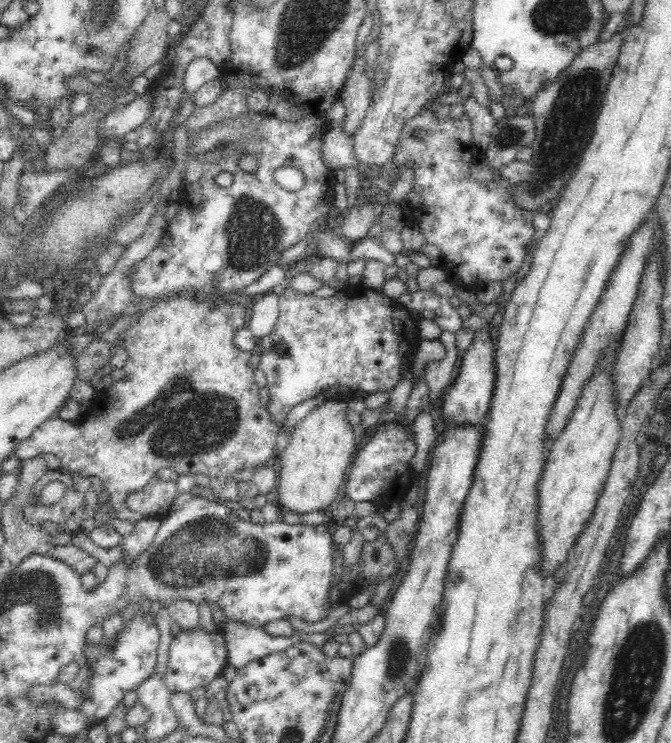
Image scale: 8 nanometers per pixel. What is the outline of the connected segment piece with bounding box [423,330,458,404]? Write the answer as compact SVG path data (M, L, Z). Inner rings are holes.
M443 330L439 341L446 348L446 355L443 360L428 362L425 367L424 382L428 385L430 402L435 404L437 400L446 394L452 385L452 370L458 359L458 349L456 349L456 334L449 330Z

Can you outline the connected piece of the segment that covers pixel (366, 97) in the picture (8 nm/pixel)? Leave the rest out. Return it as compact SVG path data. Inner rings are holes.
M358 56L354 63L353 73L340 93L340 101L346 109L346 118L340 127L350 136L356 135L370 102L370 81L364 75L367 62Z

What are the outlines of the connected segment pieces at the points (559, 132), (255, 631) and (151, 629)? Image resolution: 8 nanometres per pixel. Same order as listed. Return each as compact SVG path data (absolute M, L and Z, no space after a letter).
M616 32L609 40L586 46L553 81L547 82L535 94L530 102L536 125L535 142L530 144L532 176L526 182L510 184L510 195L516 207L534 213L543 211L541 206L544 203L554 204L559 198L561 190L574 174L585 146L592 139L595 120L600 114L622 42L624 35Z
M228 621L223 626L227 664L239 669L249 662L286 650L294 643L290 636L272 636L262 627Z
M139 611L132 620L124 623L122 630L111 638L107 645L102 643L102 640L100 645L87 645L85 643L83 651L86 653L86 666L88 666L86 680L89 679L89 693L87 697L81 700L77 710L84 713L93 723L104 720L114 710L116 704L123 699L128 690L136 689L142 681L145 681L155 672L156 648L158 648L160 640L161 633L158 623L148 613L145 614Z

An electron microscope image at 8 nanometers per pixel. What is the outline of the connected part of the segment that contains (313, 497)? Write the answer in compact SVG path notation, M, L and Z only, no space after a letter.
M336 398L324 401L295 425L287 447L277 454L282 467L278 478L278 507L298 514L326 510L340 497L349 472L356 438L347 420L350 403Z

